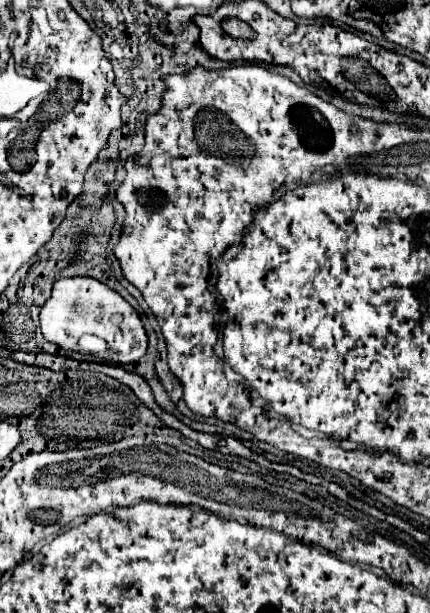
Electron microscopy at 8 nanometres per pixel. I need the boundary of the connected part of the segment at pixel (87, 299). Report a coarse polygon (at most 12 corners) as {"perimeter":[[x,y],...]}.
{"perimeter":[[87,276],[63,278],[41,310],[41,332],[65,350],[85,334],[113,364],[149,342],[137,310]]}

